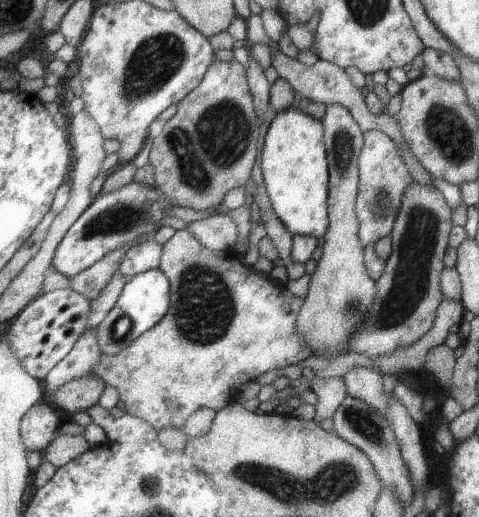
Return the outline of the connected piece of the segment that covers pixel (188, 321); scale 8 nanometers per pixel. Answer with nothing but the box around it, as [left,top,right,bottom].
[93,230,312,432]

